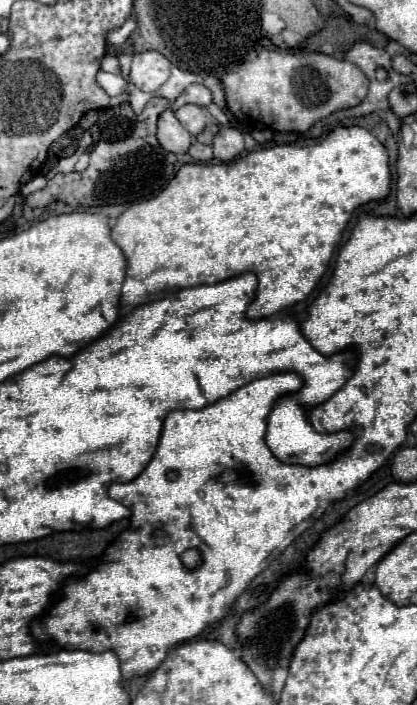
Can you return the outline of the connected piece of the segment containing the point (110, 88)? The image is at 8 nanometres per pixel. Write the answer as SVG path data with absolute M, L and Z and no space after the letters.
M99 71L97 81L99 81L99 85L101 85L111 97L121 95L121 93L127 91L127 81L125 81L121 75L113 75L113 73L107 73L107 71Z

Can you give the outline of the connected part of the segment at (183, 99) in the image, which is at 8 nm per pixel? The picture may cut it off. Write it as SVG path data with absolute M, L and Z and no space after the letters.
M189 85L181 97L173 103L173 109L181 107L181 105L187 105L187 103L193 103L193 105L199 105L199 107L207 107L211 103L211 91L205 87L205 85Z

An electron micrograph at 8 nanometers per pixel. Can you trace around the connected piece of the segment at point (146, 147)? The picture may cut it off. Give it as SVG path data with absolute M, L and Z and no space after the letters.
M151 97L143 113L137 117L137 127L131 137L117 143L97 143L91 151L91 161L85 171L55 175L49 179L45 189L31 193L25 203L29 207L45 207L53 201L63 201L71 207L99 207L133 203L157 195L173 177L173 165L169 167L165 161L165 151L155 139L157 119L165 109L169 109L169 101L165 97Z

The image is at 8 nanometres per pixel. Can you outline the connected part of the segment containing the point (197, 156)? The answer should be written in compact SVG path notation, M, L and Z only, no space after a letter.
M193 143L193 145L189 147L189 155L191 155L195 161L205 163L205 161L211 161L211 159L213 159L213 149L211 149L209 145L203 145L203 143Z

